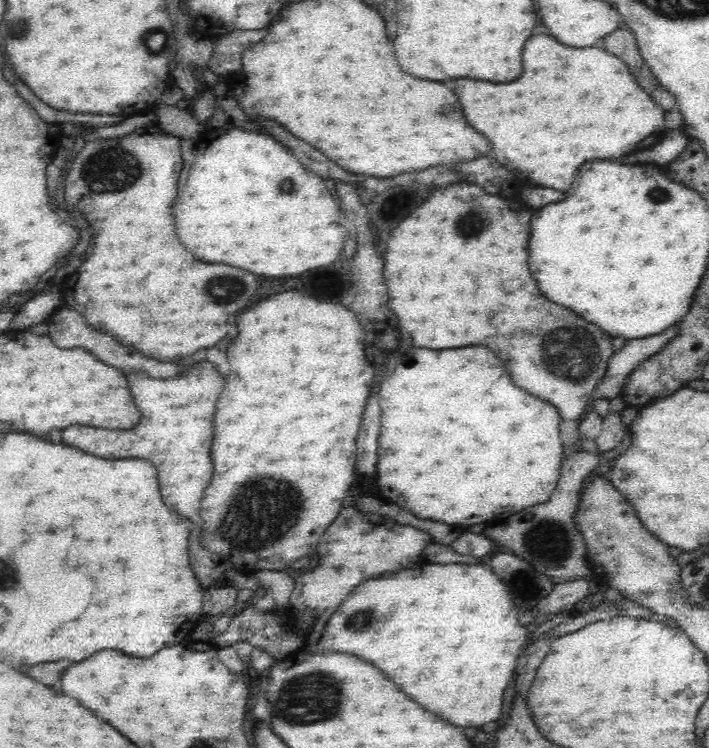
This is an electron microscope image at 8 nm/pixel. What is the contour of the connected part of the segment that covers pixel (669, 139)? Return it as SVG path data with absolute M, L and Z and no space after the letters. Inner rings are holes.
M672 130L666 134L664 140L660 140L654 148L638 152L634 156L626 156L626 158L618 158L618 164L624 166L632 166L632 164L654 164L656 168L662 170L674 162L680 152L686 148L688 138L684 134L680 134L678 130Z

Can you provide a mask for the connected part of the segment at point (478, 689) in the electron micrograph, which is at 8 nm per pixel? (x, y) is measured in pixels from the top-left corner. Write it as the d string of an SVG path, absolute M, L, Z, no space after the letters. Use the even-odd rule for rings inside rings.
M432 564L424 570L402 570L394 578L358 586L358 594L350 594L331 616L312 653L338 651L360 656L382 670L422 708L452 718L448 722L460 728L482 726L502 718L502 694L512 678L516 658L530 637L526 626L518 628L506 622L513 606L506 586L485 564Z

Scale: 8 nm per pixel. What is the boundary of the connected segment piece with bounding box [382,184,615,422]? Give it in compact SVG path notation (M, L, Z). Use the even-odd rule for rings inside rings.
M450 184L446 188L434 190L414 212L410 212L396 228L390 232L390 240L384 252L384 284L388 288L388 308L398 320L400 336L404 342L416 348L444 350L444 348L464 348L464 346L488 346L500 356L502 362L512 362L514 384L546 398L556 406L563 422L578 421L586 406L587 398L605 373L607 360L615 353L610 344L610 336L602 334L596 326L590 326L576 314L570 314L554 302L546 302L538 294L538 286L532 280L526 266L526 240L530 232L530 218L534 210L524 202L508 204L502 198L484 194L478 186ZM464 200L468 200L468 216L464 214ZM502 318L534 318L534 320L502 320ZM592 338L596 340L596 352L568 350L566 356L542 356L542 342L554 342L550 352L562 352L558 342L578 342Z

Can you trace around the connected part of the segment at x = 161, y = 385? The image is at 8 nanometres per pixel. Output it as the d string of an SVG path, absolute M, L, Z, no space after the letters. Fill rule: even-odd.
M200 364L196 370L180 376L180 378L172 378L172 380L164 380L164 382L156 382L152 378L148 378L146 374L142 374L142 378L132 378L130 382L130 390L134 394L134 400L138 404L138 410L142 412L142 424L136 426L134 430L96 430L96 428L86 428L86 426L70 426L62 430L62 442L76 446L80 450L86 450L88 454L94 454L98 458L110 458L110 460L120 460L120 458L144 458L148 462L152 462L158 468L158 484L160 484L160 492L162 492L162 500L168 506L168 510L178 512L180 516L192 520L192 522L200 522L200 500L204 496L206 486L210 484L212 478L212 454L210 454L210 446L212 446L212 432L214 432L214 406L216 400L222 392L224 380L216 374L216 370L210 364Z

